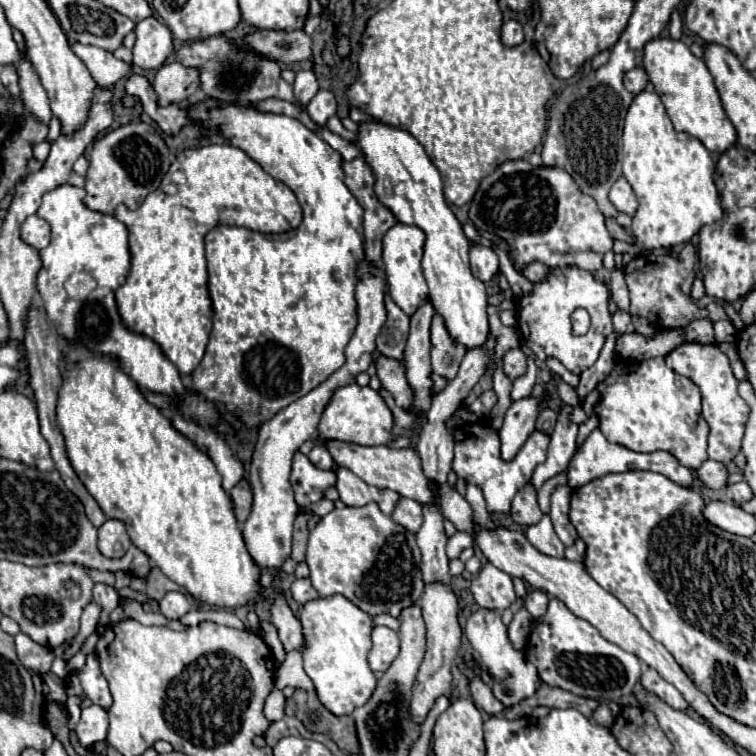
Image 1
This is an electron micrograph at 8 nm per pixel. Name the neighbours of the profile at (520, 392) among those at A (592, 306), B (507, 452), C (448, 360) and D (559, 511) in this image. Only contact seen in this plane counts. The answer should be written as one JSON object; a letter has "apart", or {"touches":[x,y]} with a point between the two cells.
{"A":{"touches":[533,356]},"B":{"touches":[521,397]},"C":"apart","D":"apart"}

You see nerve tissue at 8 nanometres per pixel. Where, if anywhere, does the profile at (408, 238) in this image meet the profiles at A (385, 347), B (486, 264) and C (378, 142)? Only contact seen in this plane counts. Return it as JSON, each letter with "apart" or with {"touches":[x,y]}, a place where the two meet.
{"A":{"touches":[397,305]},"B":"apart","C":{"touches":[421,253]}}

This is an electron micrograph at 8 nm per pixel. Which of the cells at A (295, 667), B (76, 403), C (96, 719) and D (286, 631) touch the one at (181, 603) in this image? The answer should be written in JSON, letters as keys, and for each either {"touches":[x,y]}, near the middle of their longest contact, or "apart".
{"A":"apart","B":{"touches":[187,594]},"C":"apart","D":"apart"}

